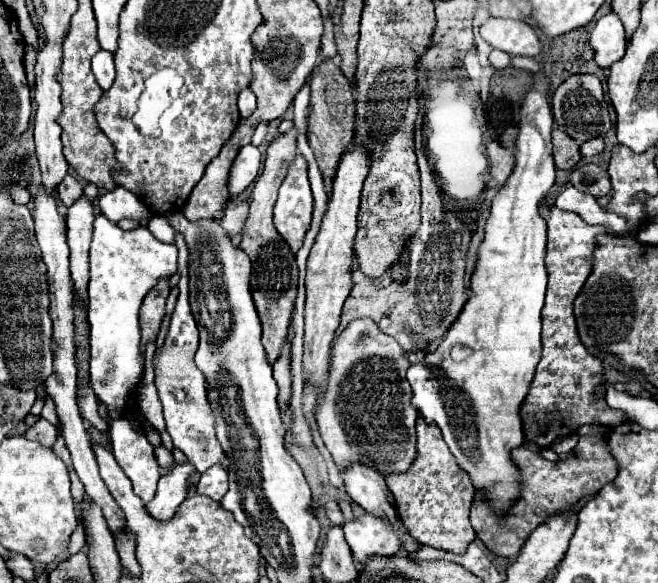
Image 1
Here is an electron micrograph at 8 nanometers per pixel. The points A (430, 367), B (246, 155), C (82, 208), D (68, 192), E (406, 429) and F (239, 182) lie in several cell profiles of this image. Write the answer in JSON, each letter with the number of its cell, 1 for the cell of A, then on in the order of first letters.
{"A":1,"B":2,"C":3,"D":4,"E":5,"F":2}

